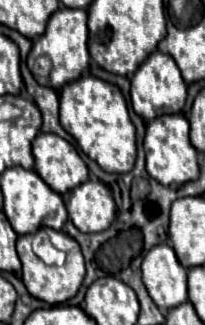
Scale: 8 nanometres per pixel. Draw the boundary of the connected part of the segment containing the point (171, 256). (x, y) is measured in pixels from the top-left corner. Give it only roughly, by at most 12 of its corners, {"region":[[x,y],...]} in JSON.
{"region":[[166,243],[150,249],[142,281],[160,309],[188,299],[186,269]]}

